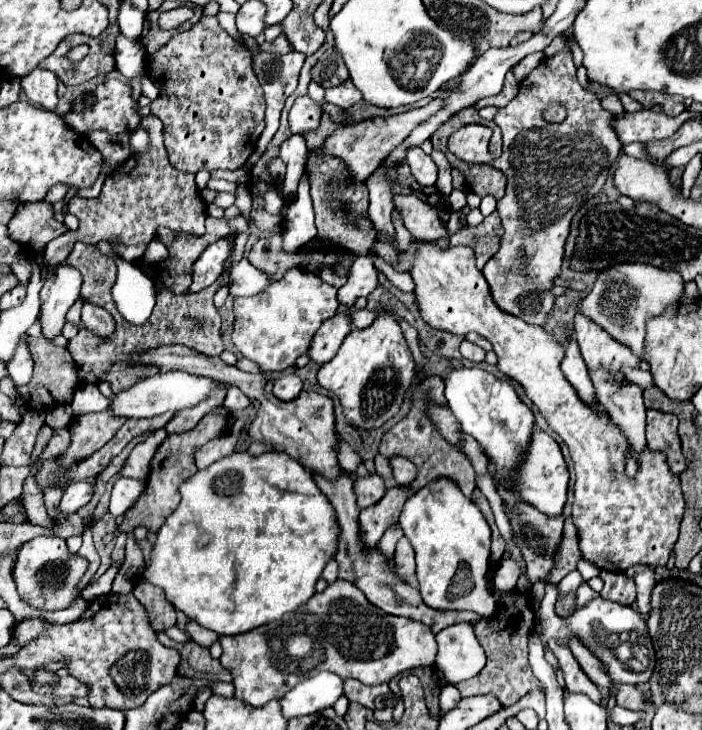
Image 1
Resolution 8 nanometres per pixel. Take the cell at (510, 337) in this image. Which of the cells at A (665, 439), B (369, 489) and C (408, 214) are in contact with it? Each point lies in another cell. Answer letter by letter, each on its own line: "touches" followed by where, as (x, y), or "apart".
A: touches (666, 459)
B: apart
C: touches (422, 241)

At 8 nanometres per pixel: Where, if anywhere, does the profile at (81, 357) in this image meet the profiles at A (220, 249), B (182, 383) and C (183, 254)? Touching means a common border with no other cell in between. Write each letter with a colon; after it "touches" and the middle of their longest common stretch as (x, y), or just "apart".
A: touches (204, 288)
B: touches (134, 383)
C: touches (169, 288)

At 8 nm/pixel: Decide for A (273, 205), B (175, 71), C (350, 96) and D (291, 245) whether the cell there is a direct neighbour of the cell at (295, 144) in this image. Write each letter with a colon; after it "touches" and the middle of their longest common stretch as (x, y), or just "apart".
A: touches (281, 195)
B: apart
C: apart
D: touches (296, 187)

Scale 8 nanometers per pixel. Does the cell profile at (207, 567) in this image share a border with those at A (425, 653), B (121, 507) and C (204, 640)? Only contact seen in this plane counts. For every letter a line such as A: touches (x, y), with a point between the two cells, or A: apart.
A: touches (271, 621)
B: apart
C: touches (204, 627)

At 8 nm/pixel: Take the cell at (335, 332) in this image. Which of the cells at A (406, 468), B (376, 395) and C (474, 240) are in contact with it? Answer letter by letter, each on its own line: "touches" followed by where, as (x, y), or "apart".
A: apart
B: touches (338, 348)
C: apart

